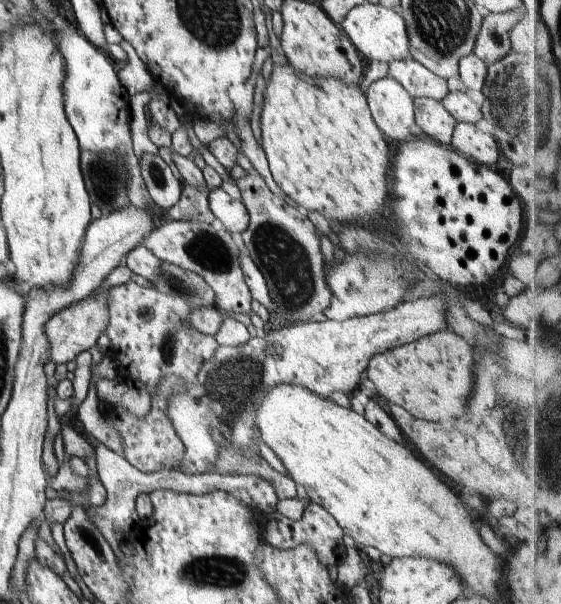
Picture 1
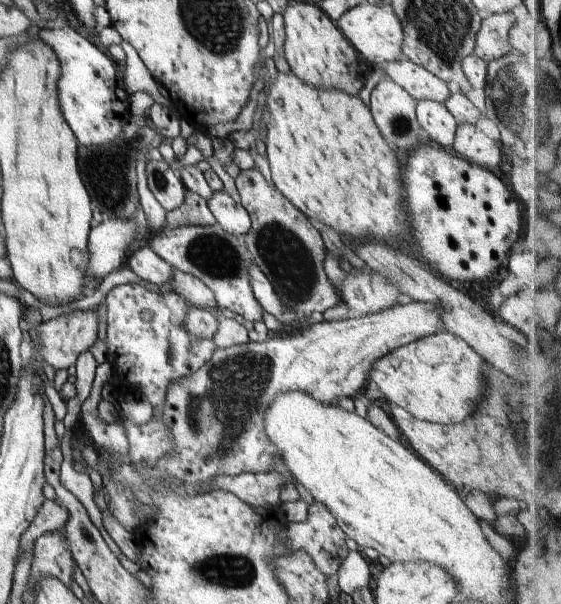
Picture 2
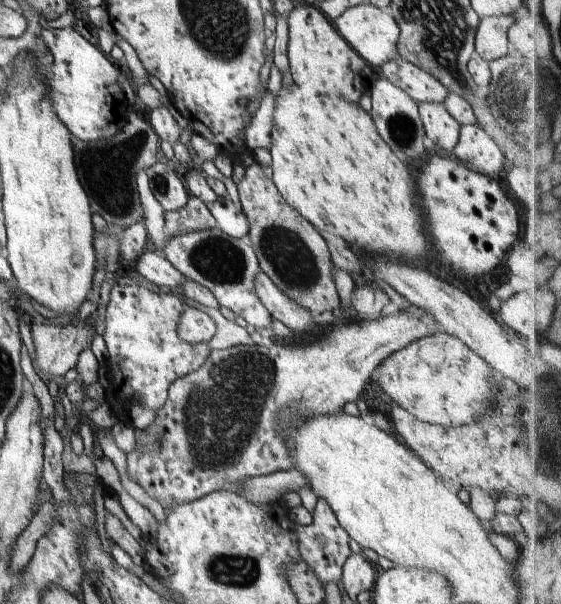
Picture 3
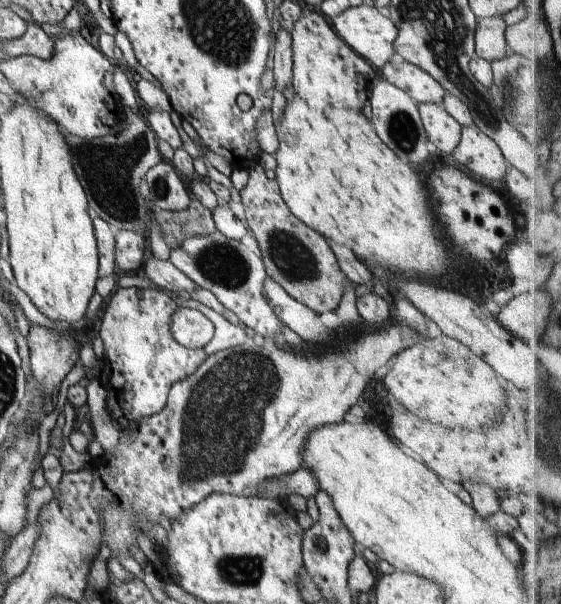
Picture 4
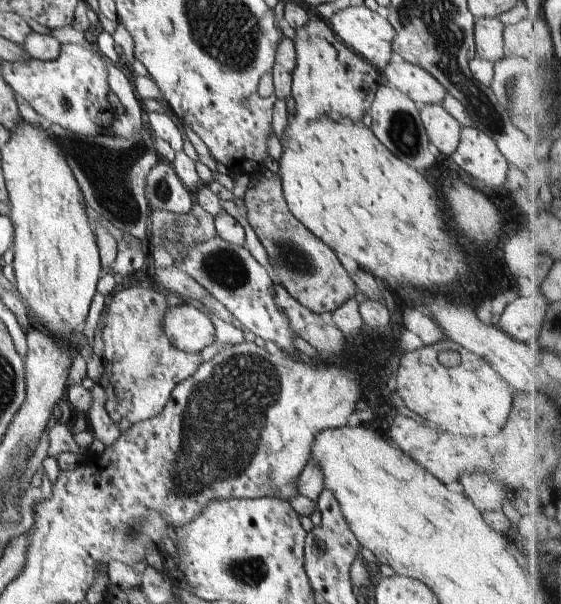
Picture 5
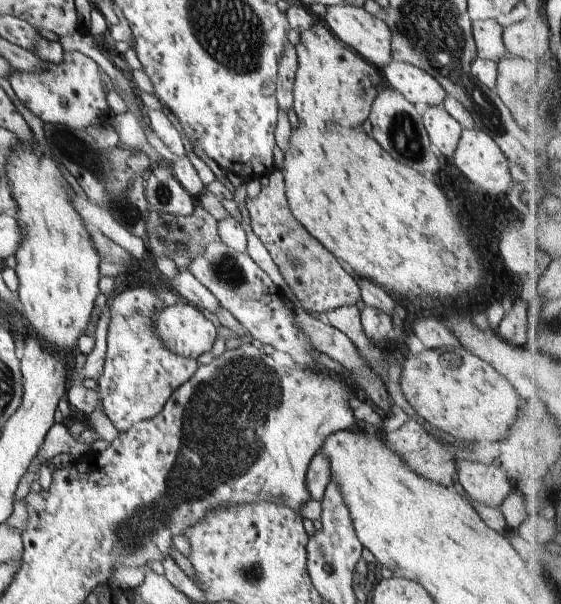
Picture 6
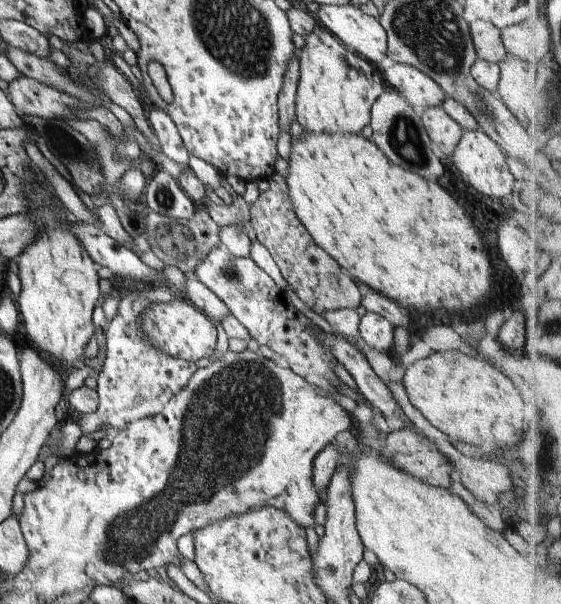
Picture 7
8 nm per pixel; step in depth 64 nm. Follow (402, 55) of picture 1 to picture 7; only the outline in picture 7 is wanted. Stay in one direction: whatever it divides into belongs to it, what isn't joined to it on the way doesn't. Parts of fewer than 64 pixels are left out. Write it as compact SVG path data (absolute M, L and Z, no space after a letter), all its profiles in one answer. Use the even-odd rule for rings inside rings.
M352 3L320 5L314 15L318 24L328 29L350 51L364 57L376 67L387 55L386 29L376 18L362 12Z

